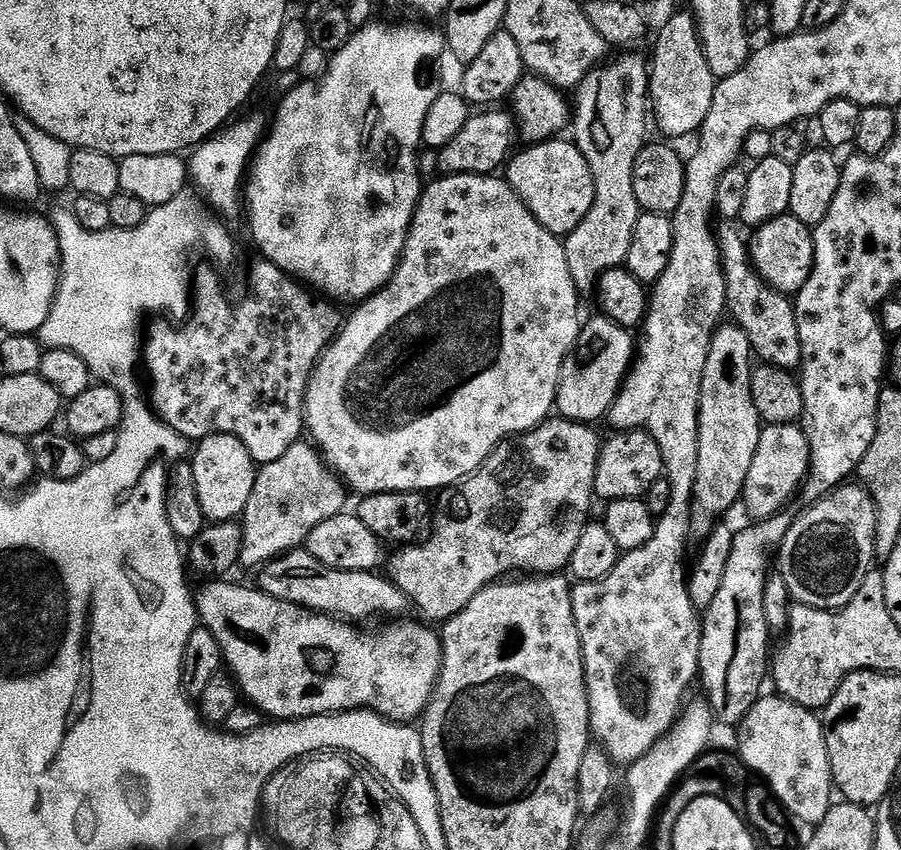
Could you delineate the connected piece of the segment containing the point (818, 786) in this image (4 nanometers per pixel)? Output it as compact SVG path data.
M767 696L757 700L738 725L738 755L772 789L773 796L784 805L789 817L796 819L797 816L802 823L815 826L826 818L834 803L824 725L815 711L791 704L782 696Z

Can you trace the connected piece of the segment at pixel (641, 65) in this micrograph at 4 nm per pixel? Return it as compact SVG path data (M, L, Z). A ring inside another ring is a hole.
M624 56L617 64L605 62L593 70L574 96L574 128L576 149L586 158L590 166L590 174L594 174L594 206L590 206L590 214L582 218L582 222L563 241L566 262L570 266L570 274L576 283L576 291L581 294L597 291L600 277L605 276L612 268L619 268L630 254L630 238L634 238L634 226L638 226L638 218L642 215L638 198L634 194L634 166L638 154L643 150L650 128L650 97L648 94L648 78L650 64L640 56Z

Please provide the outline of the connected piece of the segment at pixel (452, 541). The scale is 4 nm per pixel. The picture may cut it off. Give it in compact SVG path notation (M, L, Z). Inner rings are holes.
M549 418L521 436L502 441L475 474L441 495L444 497L437 502L436 513L430 516L432 533L428 537L425 535L419 542L395 549L396 553L386 571L387 579L398 590L402 590L409 605L413 609L417 608L425 616L425 621L448 620L462 611L470 598L474 598L474 594L478 594L488 584L511 577L516 574L511 572L519 568L564 570L571 565L585 521L591 517L588 515L592 512L596 491L594 478L602 440L596 437L592 429L595 427L587 423L572 418L556 419Z

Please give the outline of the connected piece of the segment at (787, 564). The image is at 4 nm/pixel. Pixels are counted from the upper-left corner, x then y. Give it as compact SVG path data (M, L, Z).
M841 485L835 492L815 501L799 517L793 519L786 530L786 538L778 545L780 567L778 573L785 579L788 593L797 604L808 604L811 608L839 610L845 608L862 590L862 582L873 571L872 560L876 555L876 503L863 485Z

